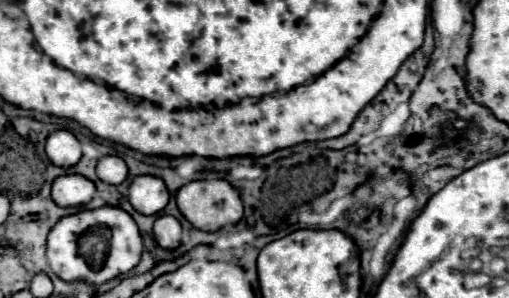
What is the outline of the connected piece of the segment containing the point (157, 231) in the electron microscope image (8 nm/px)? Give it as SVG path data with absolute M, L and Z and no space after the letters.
M160 214L154 222L154 236L162 248L176 248L180 244L182 226L174 216Z

